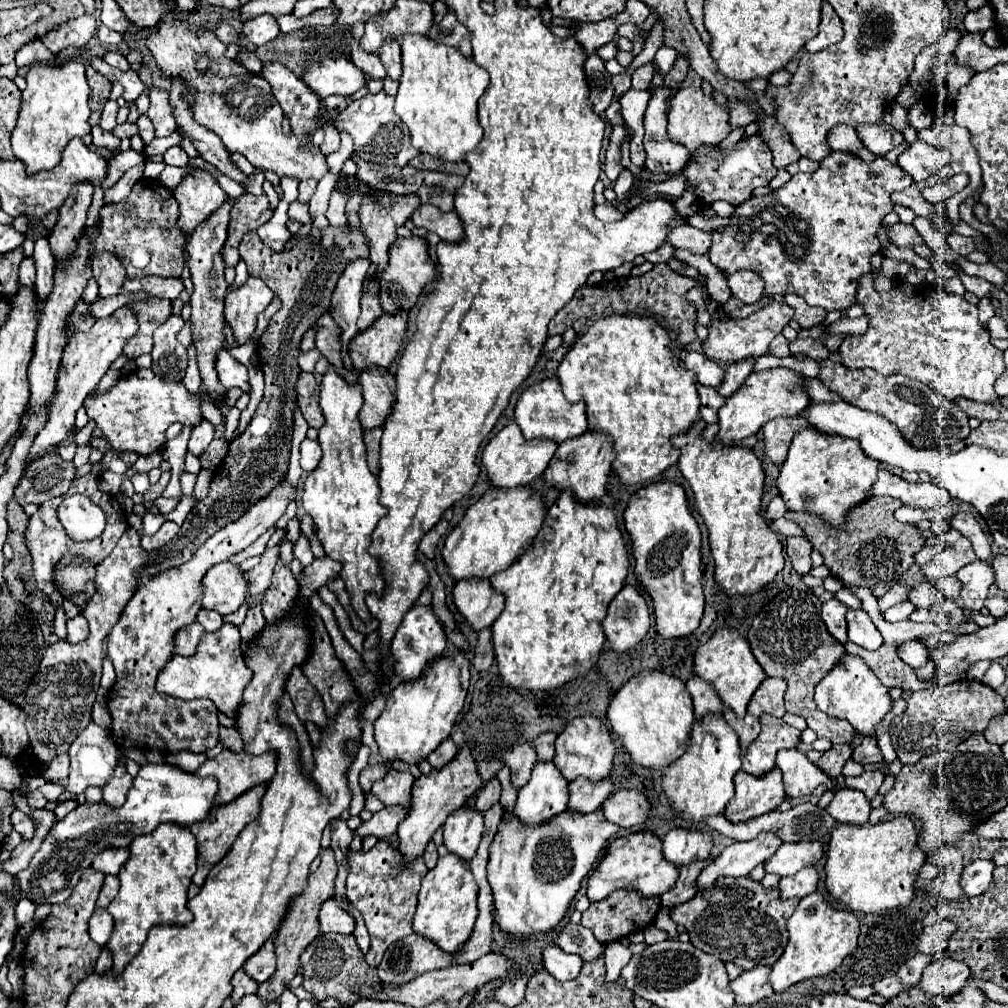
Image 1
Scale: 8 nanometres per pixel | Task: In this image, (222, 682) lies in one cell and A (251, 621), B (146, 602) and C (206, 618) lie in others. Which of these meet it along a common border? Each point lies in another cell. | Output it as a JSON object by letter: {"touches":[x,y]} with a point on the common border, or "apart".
{"A":{"touches":[239,635]},"B":{"touches":[180,697]},"C":{"touches":[217,629]}}

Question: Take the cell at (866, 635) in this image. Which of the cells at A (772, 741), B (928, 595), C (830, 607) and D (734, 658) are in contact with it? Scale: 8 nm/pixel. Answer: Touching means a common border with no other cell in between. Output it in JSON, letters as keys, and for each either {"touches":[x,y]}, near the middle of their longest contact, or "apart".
{"A":"apart","B":"apart","C":{"touches":[846,624]},"D":"apart"}

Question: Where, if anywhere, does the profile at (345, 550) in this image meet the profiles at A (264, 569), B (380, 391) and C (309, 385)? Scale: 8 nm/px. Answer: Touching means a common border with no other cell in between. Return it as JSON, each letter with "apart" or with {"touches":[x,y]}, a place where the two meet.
{"A":"apart","B":{"touches":[361,407]},"C":{"touches":[319,405]}}

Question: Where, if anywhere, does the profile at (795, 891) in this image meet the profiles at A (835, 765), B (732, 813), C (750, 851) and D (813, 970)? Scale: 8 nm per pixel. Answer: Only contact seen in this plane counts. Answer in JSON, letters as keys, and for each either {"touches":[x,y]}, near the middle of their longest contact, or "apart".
{"A":"apart","B":"apart","C":"apart","D":{"touches":[807,895]}}

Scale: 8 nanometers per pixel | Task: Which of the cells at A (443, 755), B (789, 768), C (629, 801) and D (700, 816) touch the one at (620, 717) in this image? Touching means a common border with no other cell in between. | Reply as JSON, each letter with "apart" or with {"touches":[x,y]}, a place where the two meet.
{"A":"apart","B":"apart","C":"apart","D":{"touches":[686,748]}}

